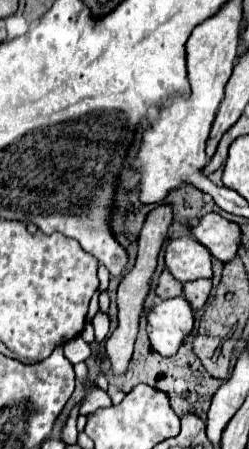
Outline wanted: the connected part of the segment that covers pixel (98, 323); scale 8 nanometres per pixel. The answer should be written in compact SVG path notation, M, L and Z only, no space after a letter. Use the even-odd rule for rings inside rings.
M97 312L97 316L93 318L93 328L95 328L95 342L101 344L105 342L105 336L109 332L109 316L103 314L103 312Z

